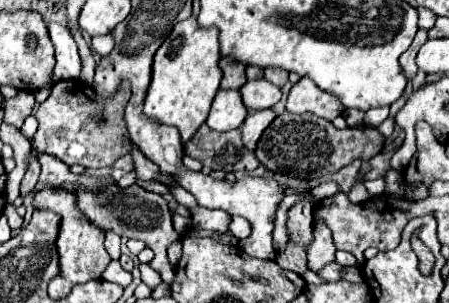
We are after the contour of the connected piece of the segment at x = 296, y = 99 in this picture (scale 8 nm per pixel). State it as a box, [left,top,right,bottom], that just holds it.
[287,77,345,121]

